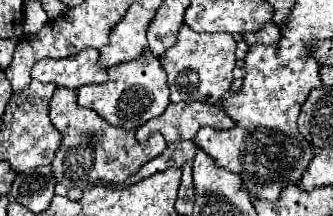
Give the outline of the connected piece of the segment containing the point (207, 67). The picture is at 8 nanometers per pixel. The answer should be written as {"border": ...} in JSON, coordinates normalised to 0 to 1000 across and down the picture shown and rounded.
{"border":[[[559,106],[535,144],[535,190],[523,218],[511,218],[486,264],[480,292],[505,347],[505,412],[511,412],[511,468],[613,468],[613,477],[649,477],[661,468],[661,440],[679,431],[703,375],[697,319],[709,310],[703,264],[709,190],[685,153],[589,153]]]}

